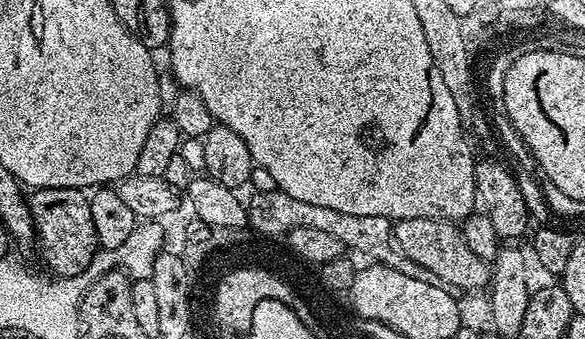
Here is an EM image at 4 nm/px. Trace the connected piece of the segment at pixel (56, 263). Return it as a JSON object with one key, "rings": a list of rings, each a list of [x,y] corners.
{"rings":[[[36,188],[30,193],[31,221],[35,223],[35,234],[39,252],[43,260],[52,268],[54,275],[59,278],[79,276],[85,269],[96,263],[97,230],[93,230],[93,210],[91,197],[81,188]]]}

